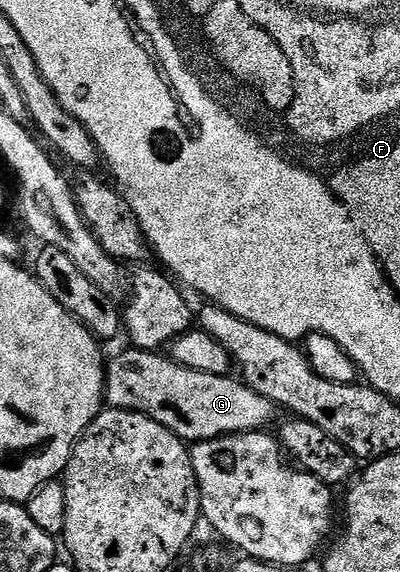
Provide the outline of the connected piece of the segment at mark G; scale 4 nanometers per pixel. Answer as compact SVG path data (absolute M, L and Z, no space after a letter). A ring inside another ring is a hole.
M129 348L126 354L121 354L117 359L110 361L105 376L104 401L114 410L134 410L140 414L148 414L159 424L166 426L171 433L189 444L210 442L213 438L223 438L227 434L247 434L261 432L273 418L275 404L259 392L246 386L244 381L224 374L208 374L180 366L172 357L161 352L150 352Z

